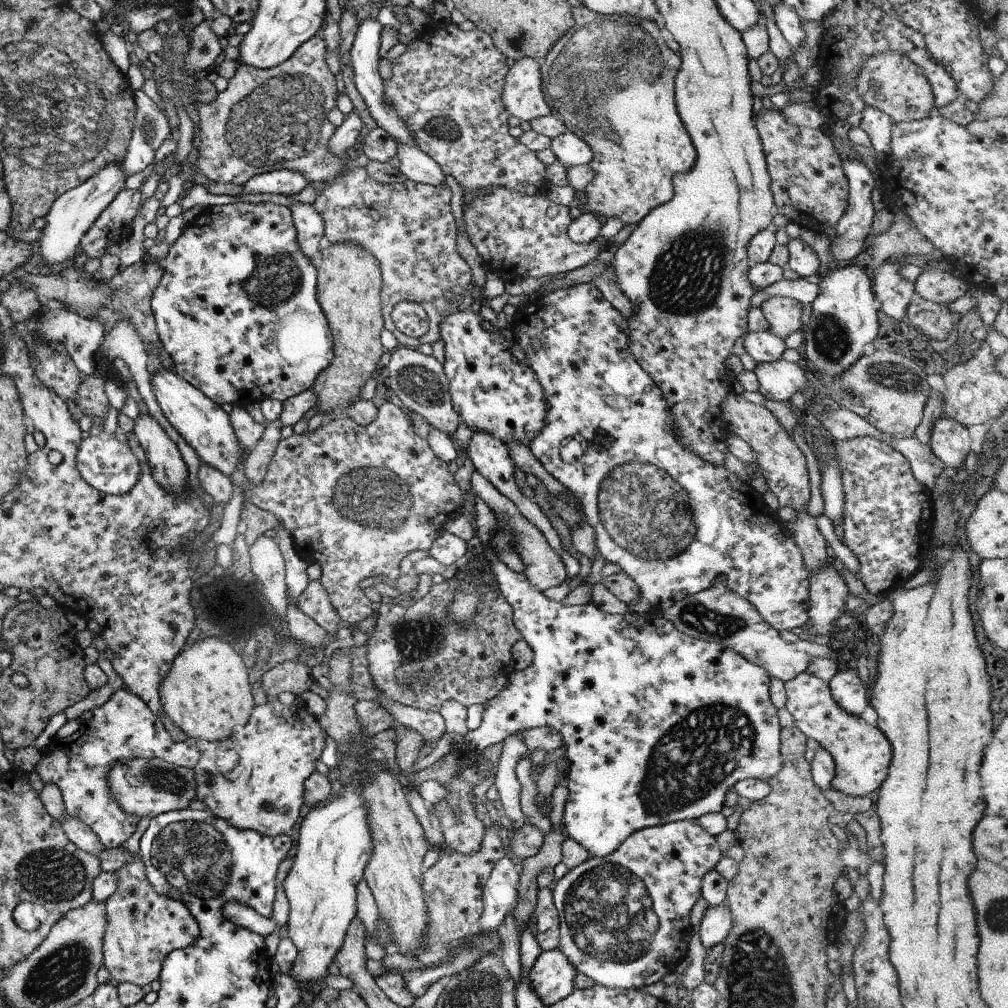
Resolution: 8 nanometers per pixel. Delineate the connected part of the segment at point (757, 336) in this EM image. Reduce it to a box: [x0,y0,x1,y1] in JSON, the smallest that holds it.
[744,330,786,363]

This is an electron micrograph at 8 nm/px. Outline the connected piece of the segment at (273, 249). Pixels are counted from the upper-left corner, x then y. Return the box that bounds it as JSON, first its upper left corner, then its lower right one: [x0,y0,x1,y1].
[151,201,333,408]

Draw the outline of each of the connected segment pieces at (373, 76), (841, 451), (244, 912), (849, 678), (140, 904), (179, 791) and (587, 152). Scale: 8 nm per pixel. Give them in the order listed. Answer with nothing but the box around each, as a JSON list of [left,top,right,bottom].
[[348,19,416,146],[833,436,935,598],[223,901,276,938],[829,665,870,716],[103,856,199,987],[109,759,197,819],[550,130,593,170]]

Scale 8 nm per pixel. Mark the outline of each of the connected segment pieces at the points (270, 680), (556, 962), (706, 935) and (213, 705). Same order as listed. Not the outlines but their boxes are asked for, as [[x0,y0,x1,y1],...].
[[260,659,313,699],[529,947,576,1007],[699,902,733,949],[159,638,255,742]]

